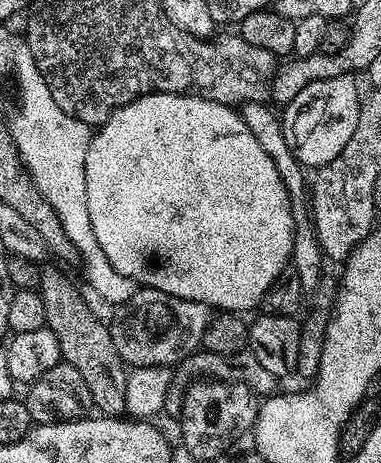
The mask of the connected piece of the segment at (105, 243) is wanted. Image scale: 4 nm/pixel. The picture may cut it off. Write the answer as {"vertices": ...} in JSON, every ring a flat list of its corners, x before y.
{"vertices":[[151,92,147,96,139,96,123,108,118,108,117,111,102,124,98,131,92,135,91,141,89,142,89,150,85,154,85,194,83,198,87,201,89,222,93,226,93,234,97,238,97,242,101,242,101,250,105,250,105,258,109,258,109,262,113,262,113,266,117,271,121,274,125,274,131,280,148,288,161,290,170,296,185,298,193,302,201,302,202,304,210,304,212,309,215,310,247,314,250,308,259,308,260,305,262,305,266,292,274,288,277,281,283,275,283,272,286,271,291,264,291,251,293,250,293,242,295,241,295,223,293,222,293,214,291,213,291,199,285,190,285,182,281,182,281,174,277,174,277,166,273,166,273,158,269,158,269,154,265,154,265,150,261,150,261,142,257,142,257,138,253,138,253,130,249,130,249,126,245,126,242,115,229,104,222,104,216,100,206,100,203,96,185,96,177,92]]}

